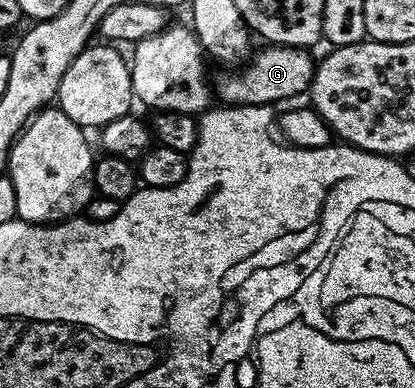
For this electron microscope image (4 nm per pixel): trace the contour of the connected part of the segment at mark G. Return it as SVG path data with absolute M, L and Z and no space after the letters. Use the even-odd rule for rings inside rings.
M275 45L261 46L261 51L251 56L241 66L241 71L232 71L236 69L228 69L228 72L220 79L220 91L218 87L218 95L220 95L225 104L239 105L242 103L258 103L261 105L276 105L279 99L292 99L295 95L300 95L309 90L312 86L312 75L316 72L316 63L311 59L309 52L303 47L277 47Z

